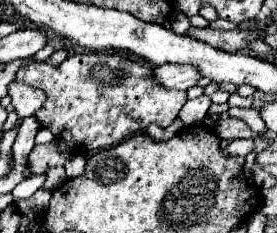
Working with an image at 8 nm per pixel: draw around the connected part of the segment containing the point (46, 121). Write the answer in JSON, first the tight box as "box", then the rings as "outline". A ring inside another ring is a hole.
{"box":[17,52,187,152],"outline":[[[91,52],[91,54],[73,54],[59,66],[51,66],[47,62],[33,62],[17,72],[17,82],[25,82],[31,86],[41,88],[47,94],[47,102],[35,112],[37,122],[41,128],[47,128],[53,132],[55,138],[67,142],[75,152],[97,152],[115,146],[125,136],[145,132],[149,124],[157,124],[167,128],[187,102],[187,92],[169,90],[163,88],[159,82],[153,80],[153,64],[139,64],[133,62],[121,54],[107,54],[107,52]],[[105,72],[117,72],[117,84],[113,84],[111,78],[103,78]]]}

